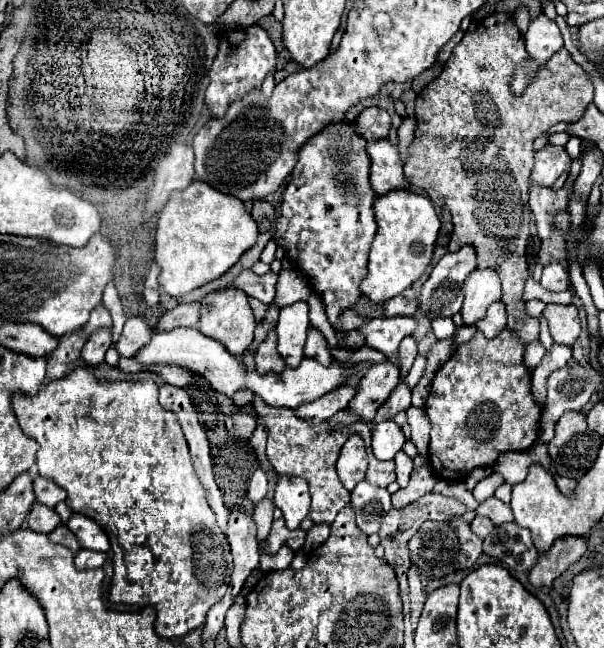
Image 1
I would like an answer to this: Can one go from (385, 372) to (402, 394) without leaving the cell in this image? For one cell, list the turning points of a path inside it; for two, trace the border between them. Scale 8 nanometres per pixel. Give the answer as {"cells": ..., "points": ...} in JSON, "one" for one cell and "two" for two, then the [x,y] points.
{"cells":"two","points":[[373,423],[376,411],[387,401],[391,392],[397,387],[397,384],[402,381]]}

